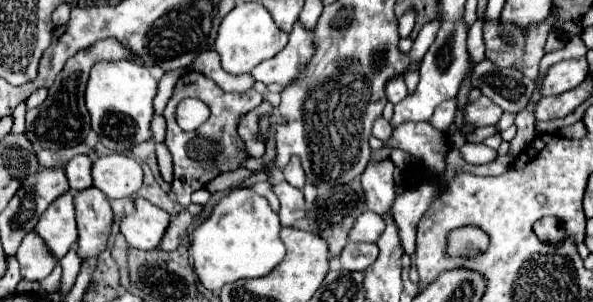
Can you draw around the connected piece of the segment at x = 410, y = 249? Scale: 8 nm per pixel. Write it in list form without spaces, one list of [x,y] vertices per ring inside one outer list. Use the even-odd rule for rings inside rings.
[[[423,181],[423,185],[415,185],[413,191],[407,191],[401,197],[395,197],[391,215],[399,229],[399,239],[401,239],[403,251],[407,255],[415,253],[417,223],[419,223],[421,213],[425,213],[429,203],[433,201],[433,195],[435,195],[433,181]]]

